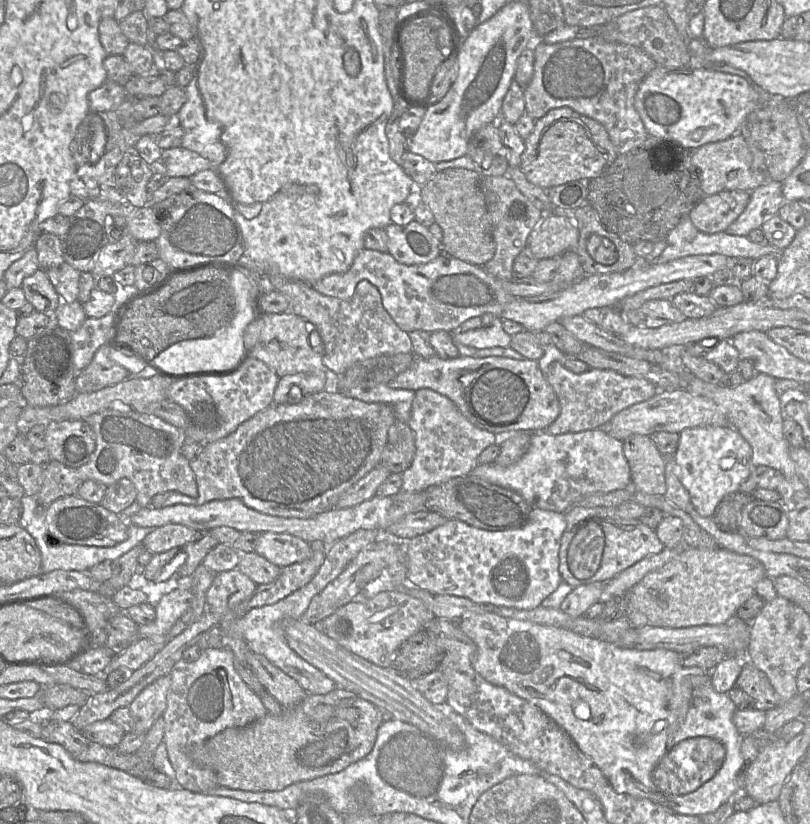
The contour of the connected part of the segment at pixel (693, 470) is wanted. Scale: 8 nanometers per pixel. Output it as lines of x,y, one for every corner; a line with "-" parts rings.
731,425
699,426
679,433
679,444
672,456
678,466
678,476
690,495
691,506
704,517
712,517
719,502
728,494
737,492
740,484
754,469
752,448
747,440

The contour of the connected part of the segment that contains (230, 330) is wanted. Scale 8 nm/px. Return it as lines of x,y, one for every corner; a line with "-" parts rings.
232,267
231,283
238,308
238,314
232,324
225,331
209,339
185,340
170,346
152,360
155,369
163,373
181,373
207,369
223,370
235,364
243,351
244,331
254,320
255,314
251,306
250,274
241,273

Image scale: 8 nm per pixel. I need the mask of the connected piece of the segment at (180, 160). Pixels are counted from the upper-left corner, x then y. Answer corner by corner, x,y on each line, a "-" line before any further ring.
182,146
162,150
161,156
152,164
154,173
171,177
191,177
210,169
210,162
197,152

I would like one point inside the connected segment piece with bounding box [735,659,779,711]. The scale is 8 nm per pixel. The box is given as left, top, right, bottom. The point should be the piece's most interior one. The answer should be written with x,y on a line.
753,681

